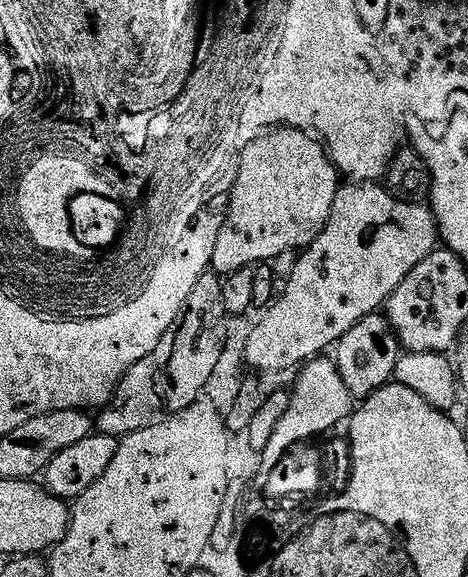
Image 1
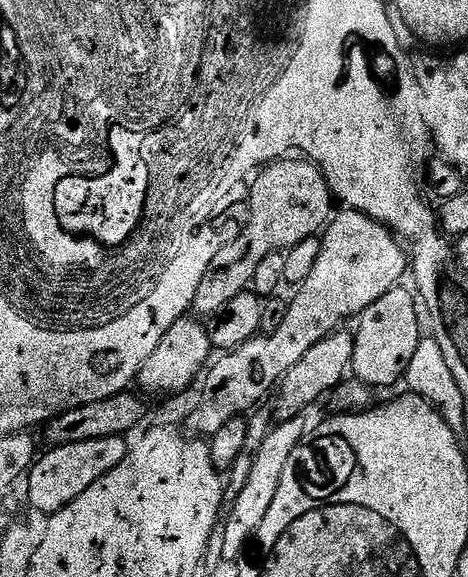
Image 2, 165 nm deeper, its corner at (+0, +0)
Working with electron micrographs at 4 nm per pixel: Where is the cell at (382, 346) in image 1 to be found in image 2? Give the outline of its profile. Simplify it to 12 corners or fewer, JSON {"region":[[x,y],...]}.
{"region":[[391,288],[355,321],[351,371],[388,388],[422,339],[417,297]]}

